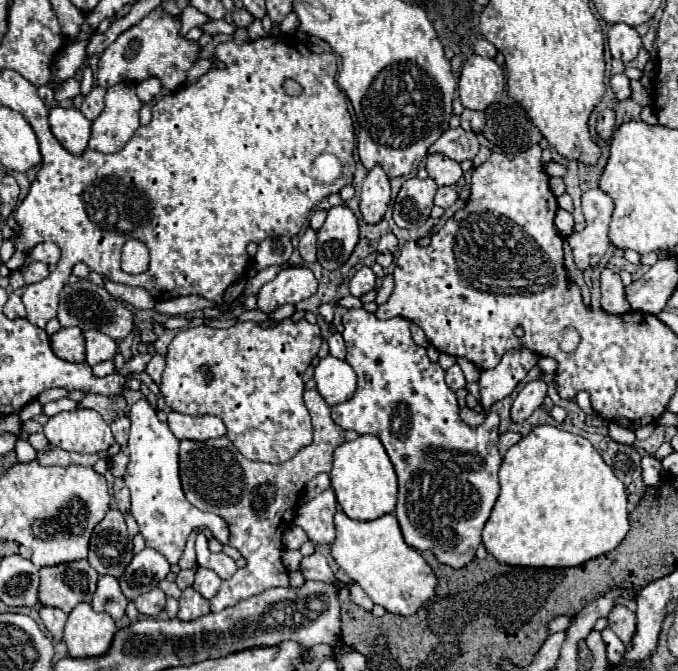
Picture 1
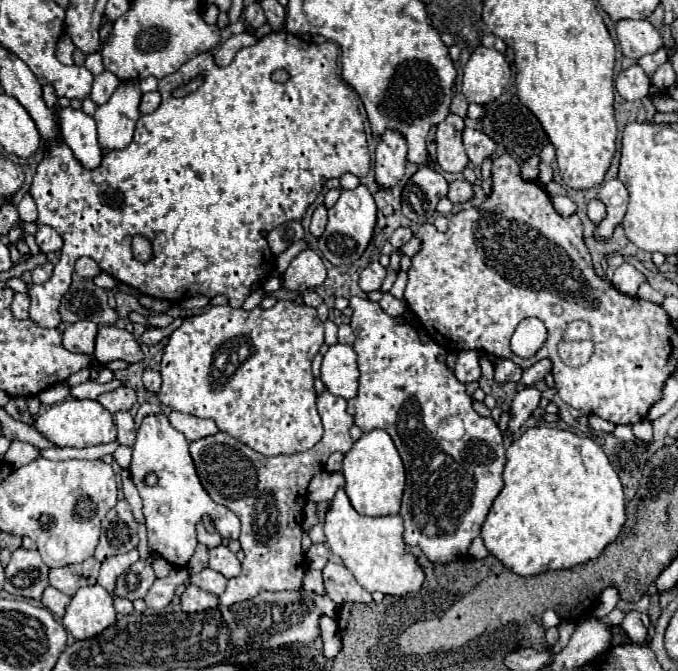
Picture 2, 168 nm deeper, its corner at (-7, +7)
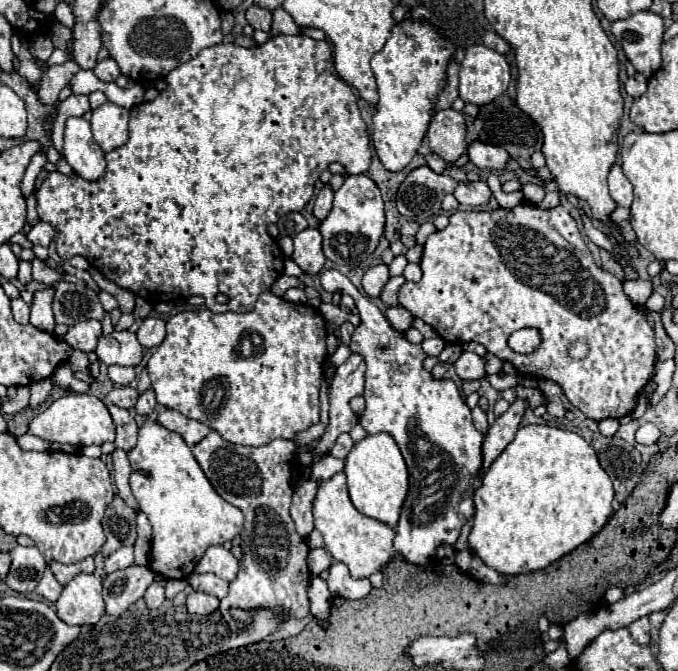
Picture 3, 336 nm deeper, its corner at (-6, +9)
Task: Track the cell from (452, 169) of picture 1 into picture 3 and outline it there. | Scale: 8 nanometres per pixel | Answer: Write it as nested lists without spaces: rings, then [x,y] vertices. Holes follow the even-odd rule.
[[[452,108],[436,112],[430,122],[428,142],[430,142],[430,150],[440,158],[444,158],[446,162],[454,162],[462,154],[466,154],[468,142],[466,142],[464,114]]]

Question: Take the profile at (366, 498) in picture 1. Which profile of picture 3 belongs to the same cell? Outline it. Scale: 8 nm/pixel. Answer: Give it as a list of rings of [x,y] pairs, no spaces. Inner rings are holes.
[[[382,432],[374,436],[368,434],[364,440],[356,442],[346,458],[344,474],[348,476],[348,490],[356,510],[394,528],[408,494],[408,468],[394,438]]]

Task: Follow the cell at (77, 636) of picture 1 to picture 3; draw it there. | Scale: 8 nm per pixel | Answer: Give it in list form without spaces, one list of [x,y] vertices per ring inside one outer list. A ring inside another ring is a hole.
[[[78,574],[70,580],[56,600],[56,614],[66,624],[94,624],[104,614],[102,578],[96,574]]]

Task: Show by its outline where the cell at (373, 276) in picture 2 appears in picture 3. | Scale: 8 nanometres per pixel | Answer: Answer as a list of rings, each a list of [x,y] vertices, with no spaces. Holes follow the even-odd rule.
[[[378,264],[374,268],[370,268],[364,278],[362,278],[362,286],[364,286],[364,292],[370,296],[370,298],[380,298],[380,292],[384,288],[384,284],[388,282],[390,274],[388,274],[388,266],[386,264]]]

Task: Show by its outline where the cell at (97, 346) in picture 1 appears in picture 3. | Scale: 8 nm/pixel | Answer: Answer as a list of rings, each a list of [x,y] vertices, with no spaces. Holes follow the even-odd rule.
[[[124,330],[124,332],[112,332],[108,336],[102,336],[98,340],[96,354],[106,366],[112,366],[112,364],[138,366],[144,356],[144,348],[136,340],[136,334],[132,334],[130,330]]]

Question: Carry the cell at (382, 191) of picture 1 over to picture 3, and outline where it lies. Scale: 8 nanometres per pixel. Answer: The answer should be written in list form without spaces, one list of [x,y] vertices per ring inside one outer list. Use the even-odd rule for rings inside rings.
[[[404,18],[392,26],[392,36],[384,44],[384,48],[372,56],[372,70],[376,76],[378,96],[380,96],[376,110],[374,110],[374,116],[372,116],[372,122],[374,122],[372,140],[374,140],[376,154],[386,170],[392,170],[392,172],[402,170],[404,166],[408,166],[408,162],[418,152],[418,148],[428,132],[428,124],[432,120],[438,96],[448,84],[446,68],[454,56],[454,50],[456,50],[456,46],[448,38],[444,38],[440,34],[440,30],[434,24],[430,24],[428,20]]]

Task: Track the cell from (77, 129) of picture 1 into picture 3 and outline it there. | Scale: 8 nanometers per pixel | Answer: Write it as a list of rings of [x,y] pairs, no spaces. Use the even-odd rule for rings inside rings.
[[[68,118],[62,156],[72,166],[72,170],[84,180],[94,182],[106,172],[104,152],[94,142],[90,124],[84,118]]]

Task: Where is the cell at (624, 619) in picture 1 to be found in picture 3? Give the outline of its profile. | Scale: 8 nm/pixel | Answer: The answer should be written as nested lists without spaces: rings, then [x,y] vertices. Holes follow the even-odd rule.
[[[644,616],[644,618],[638,618],[636,622],[632,622],[632,624],[628,626],[628,630],[630,630],[632,640],[634,640],[636,644],[646,646],[646,644],[650,642],[650,622],[648,622],[646,616]]]

